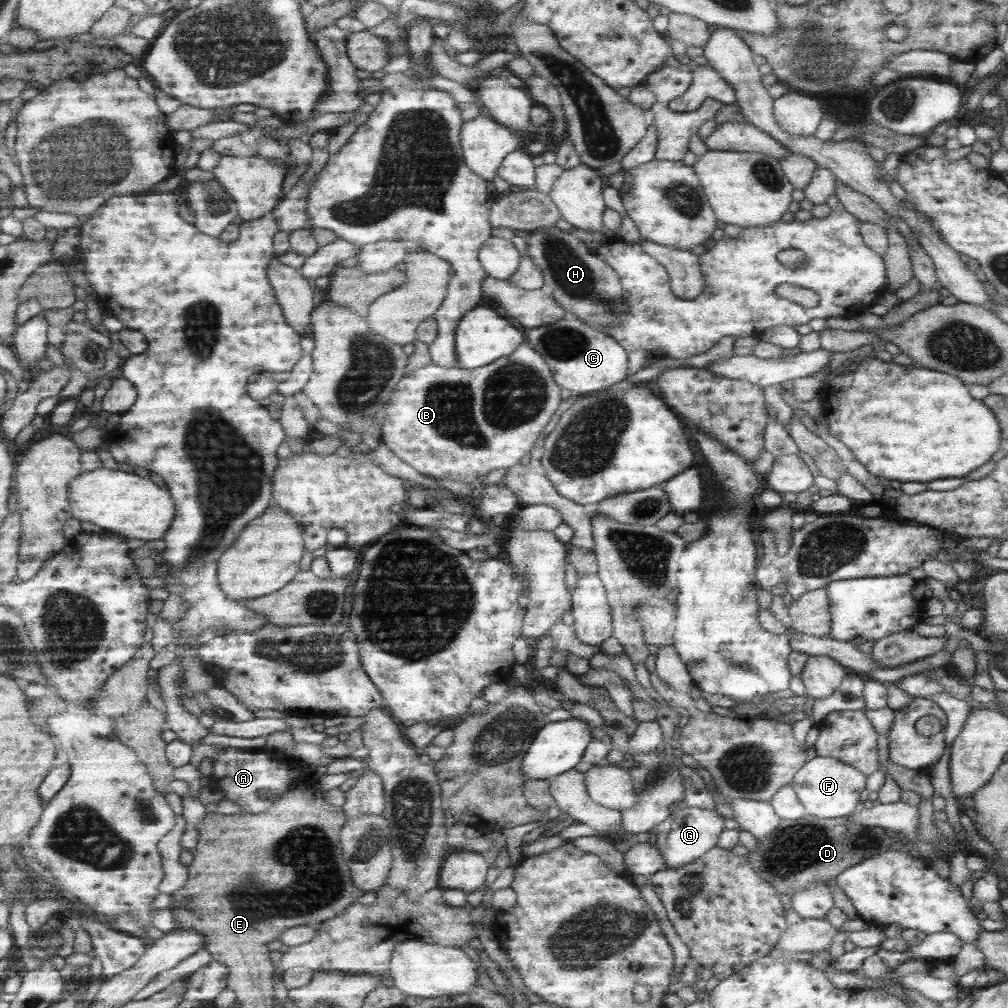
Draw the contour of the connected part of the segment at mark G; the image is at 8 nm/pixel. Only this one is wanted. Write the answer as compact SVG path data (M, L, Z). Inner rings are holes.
M684 802L670 813L670 816L655 826L651 832L656 834L655 846L664 857L665 868L682 868L696 862L703 854L717 845L719 834L726 829L717 811L686 807Z

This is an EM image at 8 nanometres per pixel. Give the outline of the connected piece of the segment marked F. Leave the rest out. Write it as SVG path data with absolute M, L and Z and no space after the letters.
M816 756L804 763L792 779L797 800L808 815L818 818L840 818L855 814L860 793L865 789L867 776L857 768L829 756Z

